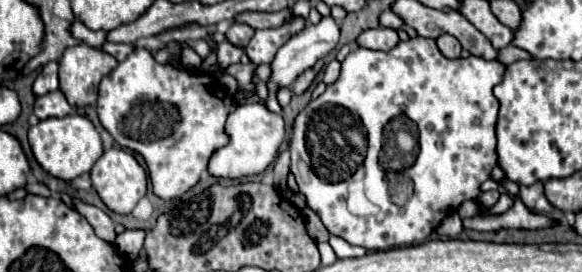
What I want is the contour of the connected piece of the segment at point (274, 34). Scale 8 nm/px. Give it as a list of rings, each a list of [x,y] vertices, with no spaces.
[[[295,17],[295,21],[291,21],[291,25],[283,25],[279,29],[261,29],[261,31],[255,31],[255,35],[251,37],[245,53],[257,65],[271,63],[275,53],[277,53],[277,49],[281,45],[285,45],[303,27],[305,27],[305,21],[301,17]]]

